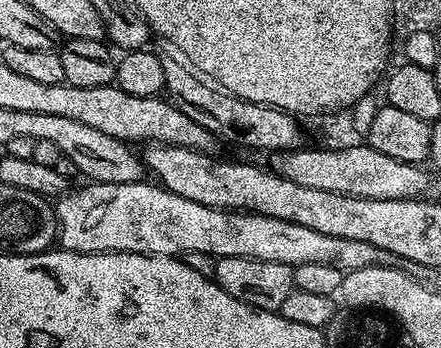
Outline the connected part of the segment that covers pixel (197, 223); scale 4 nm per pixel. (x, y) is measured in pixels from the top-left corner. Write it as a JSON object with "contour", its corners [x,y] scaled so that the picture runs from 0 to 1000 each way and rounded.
{"contour":[[[345,517],[304,529],[202,520],[190,532],[200,534],[138,555],[122,580],[134,704],[179,730],[347,730],[361,741],[481,730],[483,744],[549,736],[621,747],[626,759],[664,770],[685,759],[748,759],[782,782],[841,764],[896,764],[902,753],[893,724],[848,713],[837,695],[739,678],[712,667],[712,655],[685,655],[685,644],[601,615],[488,603],[422,575]]]}

